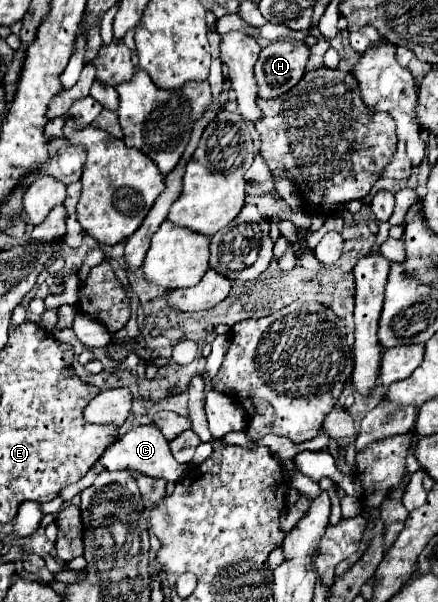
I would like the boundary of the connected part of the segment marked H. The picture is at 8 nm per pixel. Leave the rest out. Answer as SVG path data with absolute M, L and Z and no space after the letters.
M282 39L260 51L254 65L258 97L276 99L288 93L304 75L310 49L302 39Z

